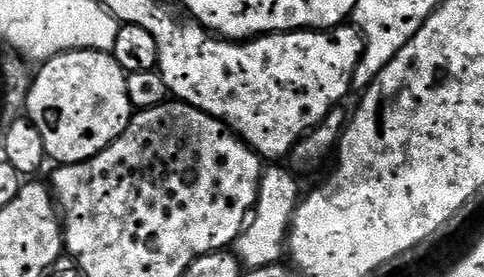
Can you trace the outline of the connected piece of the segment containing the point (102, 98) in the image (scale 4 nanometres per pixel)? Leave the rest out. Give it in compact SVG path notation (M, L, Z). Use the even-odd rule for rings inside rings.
M93 49L59 53L35 70L26 117L38 127L49 162L82 163L110 147L126 131L134 112L130 95L126 95L127 78L128 74L111 53Z

